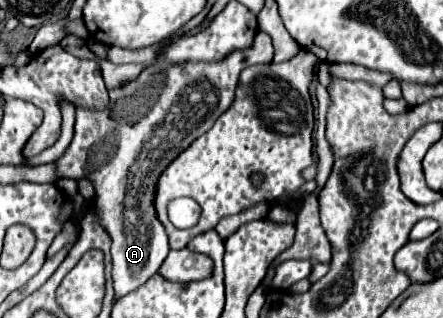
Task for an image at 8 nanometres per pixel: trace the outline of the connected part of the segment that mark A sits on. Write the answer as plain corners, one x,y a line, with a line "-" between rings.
257,31
255,43
247,51
231,53
223,63
185,63
175,67
159,67
157,63
145,69
135,83
113,89
109,93
109,105
103,111
87,111
85,123
85,107
77,107
75,121
75,137
61,159
57,159
57,171
61,177
79,179
87,177
95,185
93,205
99,211
101,223
113,239
111,245
112,279
115,281
115,299
131,293
135,287
145,283
165,261
169,249
169,237
163,223
155,211
155,193
157,181
167,165
183,153
197,137
207,133
211,125
231,107
235,89
239,83
239,75
245,67
271,63
275,55
273,41
267,33

